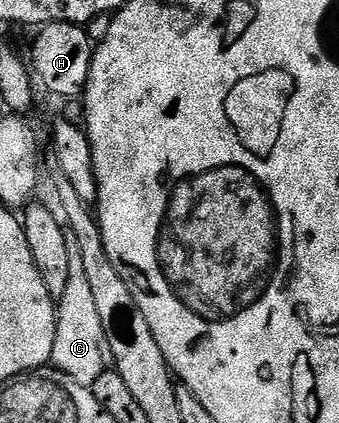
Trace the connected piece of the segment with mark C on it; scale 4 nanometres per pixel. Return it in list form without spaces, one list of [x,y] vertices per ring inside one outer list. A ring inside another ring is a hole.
[[[66,236],[66,251],[70,254],[70,269],[67,271],[66,291],[62,291],[56,307],[56,334],[51,364],[70,375],[74,383],[91,387],[94,379],[98,379],[98,375],[102,375],[106,368],[102,320],[98,316],[89,280],[86,279],[81,248],[74,236]]]

